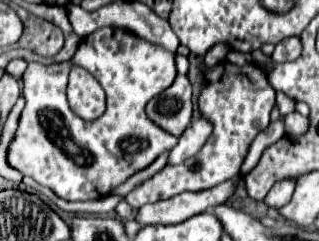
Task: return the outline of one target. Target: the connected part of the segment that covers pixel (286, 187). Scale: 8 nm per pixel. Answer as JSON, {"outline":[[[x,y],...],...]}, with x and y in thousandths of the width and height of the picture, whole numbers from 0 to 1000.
{"outline":[[[893,739],[893,747],[862,755],[824,838],[831,838],[837,855],[850,855],[850,863],[881,863],[881,855],[893,855],[893,846],[912,830],[912,805],[918,805],[918,788],[925,788],[925,763],[931,763],[925,739]]]}

